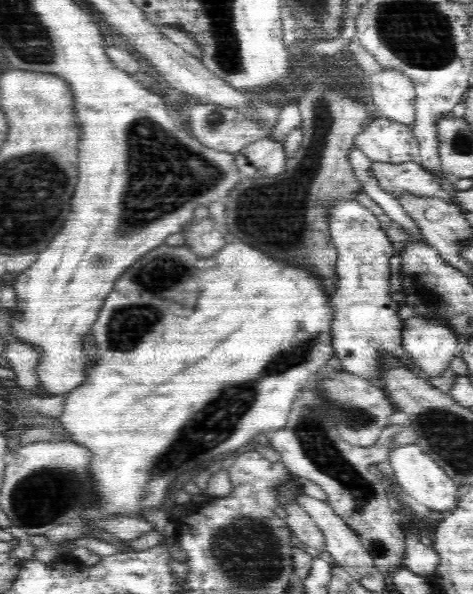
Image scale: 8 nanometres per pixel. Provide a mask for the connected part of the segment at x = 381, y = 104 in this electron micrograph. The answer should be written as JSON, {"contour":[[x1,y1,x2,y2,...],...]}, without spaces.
{"contour":[[384,68,383,71,368,77,373,105,379,112,377,117,399,120,409,124,413,130,416,88,410,79,400,71,389,71]]}

